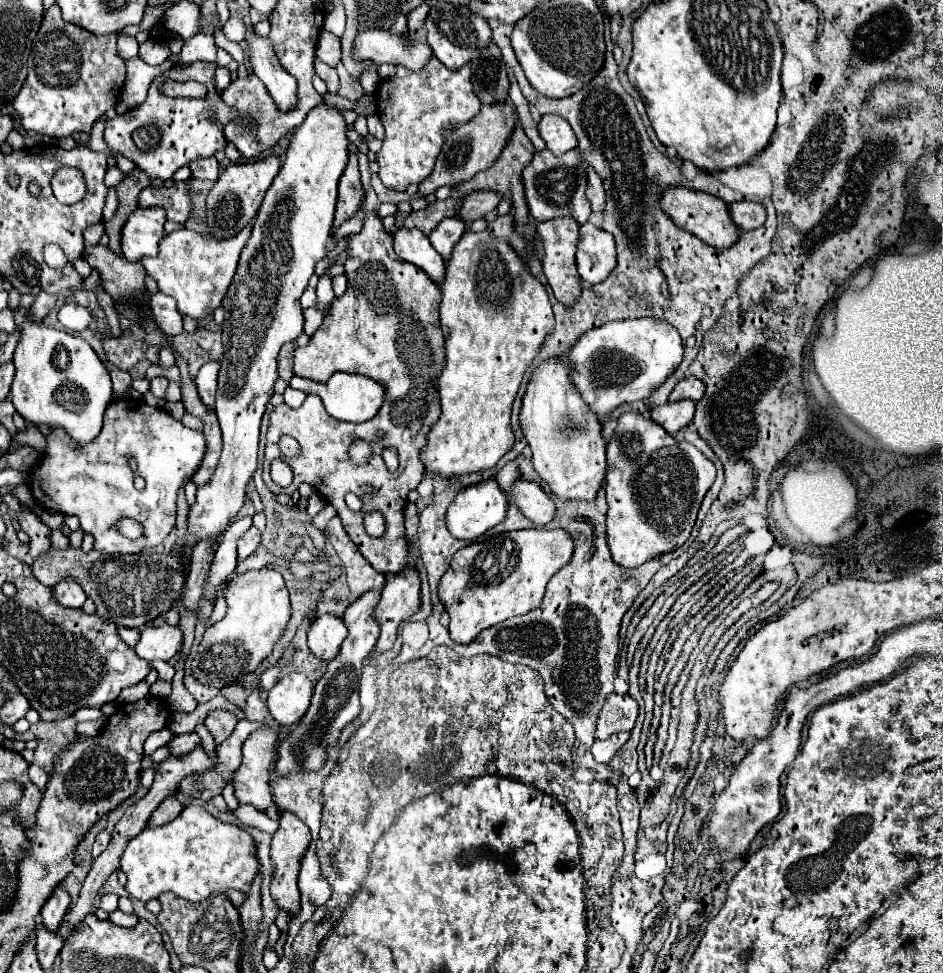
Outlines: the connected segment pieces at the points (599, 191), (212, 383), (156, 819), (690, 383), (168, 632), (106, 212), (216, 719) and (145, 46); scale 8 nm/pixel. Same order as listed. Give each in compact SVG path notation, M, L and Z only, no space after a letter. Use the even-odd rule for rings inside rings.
M587 166L587 200L591 202L593 212L603 212L605 208L605 190L593 168Z
M207 362L201 366L197 378L195 378L195 386L199 392L199 398L203 400L203 404L213 410L213 402L215 402L215 390L217 390L217 372L219 372L219 362Z
M167 796L167 798L159 804L159 808L155 808L155 812L151 814L147 826L149 826L149 828L151 828L151 826L163 826L163 824L175 820L175 816L179 816L181 810L183 810L183 804L181 804L175 796Z
M687 376L673 388L669 400L677 402L677 400L683 400L683 398L689 398L689 400L697 402L703 394L705 394L705 384L695 376Z
M161 624L161 626L147 626L141 632L141 640L135 646L135 652L143 660L171 660L183 644L183 630L181 626Z
M111 188L109 194L107 194L107 202L105 202L103 208L103 219L109 220L109 218L115 214L115 210L117 210L117 190Z
M211 710L205 718L205 726L213 734L215 744L221 744L223 740L227 740L231 736L235 724L237 724L237 718L227 710Z
M147 40L139 46L139 58L143 62L147 62L149 66L159 66L163 64L165 60L169 60L171 56L171 50L169 50L169 44L165 40Z

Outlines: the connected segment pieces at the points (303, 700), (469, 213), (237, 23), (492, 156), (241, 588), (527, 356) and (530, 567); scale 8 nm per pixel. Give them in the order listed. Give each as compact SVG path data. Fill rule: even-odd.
M299 672L283 676L271 690L267 698L267 708L271 716L281 726L291 726L303 718L313 696L313 682Z
M473 192L465 198L461 210L459 210L459 218L469 224L477 218L487 216L489 212L493 212L499 204L501 196L499 194L491 194L491 192Z
M233 14L223 24L223 34L227 36L227 40L233 40L233 42L243 42L245 40L245 30L247 30L247 26L243 24L243 20L233 16Z
M511 102L483 104L479 114L471 122L465 122L465 124L455 126L453 130L447 130L443 150L441 150L437 162L435 162L435 168L419 184L419 192L423 196L429 196L441 186L453 186L457 182L471 180L477 172L487 170L491 164L495 164L495 160L501 156L503 148L509 142L509 136L513 134L515 126L517 126L515 116L517 116L517 112L515 112L515 106Z
M269 568L249 570L229 580L225 588L225 598L227 598L225 618L205 630L197 654L191 660L193 678L199 680L203 686L211 688L223 688L255 672L255 668L265 658L271 656L273 646L283 634L291 616L291 604L285 580L279 572Z
M463 234L447 262L447 274L441 290L441 328L445 334L447 358L447 364L439 376L441 416L427 434L427 444L421 450L421 462L427 472L451 478L489 470L513 448L515 436L509 422L511 406L527 368L539 354L547 334L551 334L553 312L547 290L529 274L517 252L505 240L489 234Z
M561 528L503 532L455 552L437 590L441 604L451 616L451 640L457 644L469 644L481 630L537 608L543 600L547 582L571 560L571 554L573 540Z

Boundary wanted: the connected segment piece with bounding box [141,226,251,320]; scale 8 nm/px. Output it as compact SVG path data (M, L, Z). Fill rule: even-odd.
M251 226L243 228L243 232L239 232L239 236L233 236L231 240L215 240L211 236L201 236L197 232L181 228L159 242L159 254L155 258L143 258L141 264L145 266L147 274L157 280L159 290L177 300L177 308L183 316L203 320L221 306L249 234Z

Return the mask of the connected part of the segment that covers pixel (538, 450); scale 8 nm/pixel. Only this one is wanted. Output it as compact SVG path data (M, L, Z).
M553 358L533 372L533 380L523 396L519 422L533 454L533 466L549 484L551 492L569 500L595 498L597 488L603 484L607 474L601 422L573 388L567 362Z

